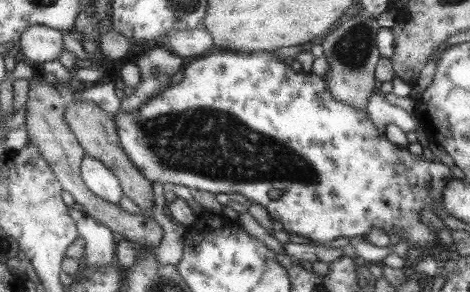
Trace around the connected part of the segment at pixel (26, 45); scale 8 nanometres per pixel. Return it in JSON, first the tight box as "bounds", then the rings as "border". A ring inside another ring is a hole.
{"bounds":[18,25,65,65],"border":[[[43,25],[30,26],[18,42],[20,56],[26,56],[39,65],[59,59],[65,50],[63,33]]]}

